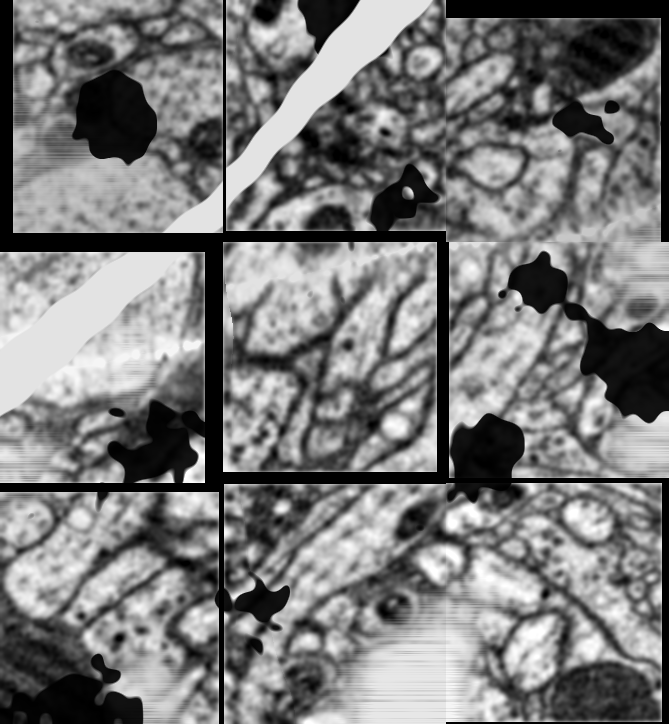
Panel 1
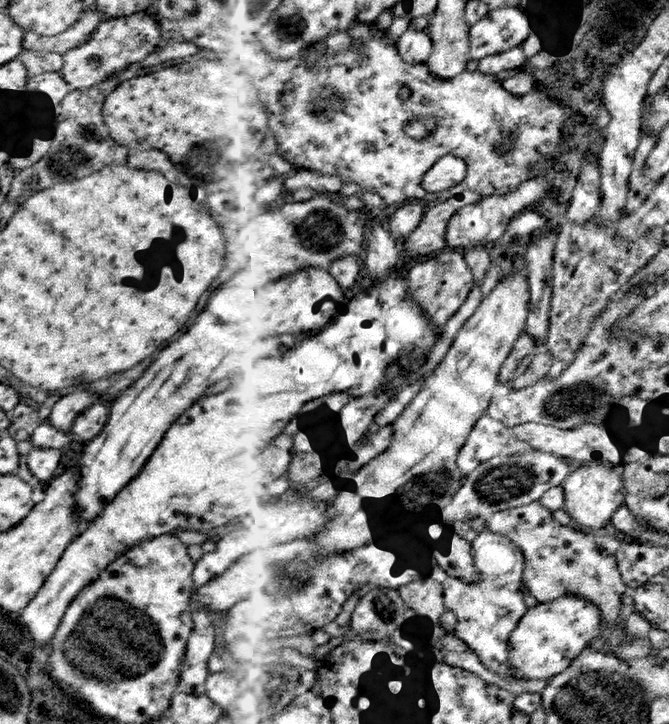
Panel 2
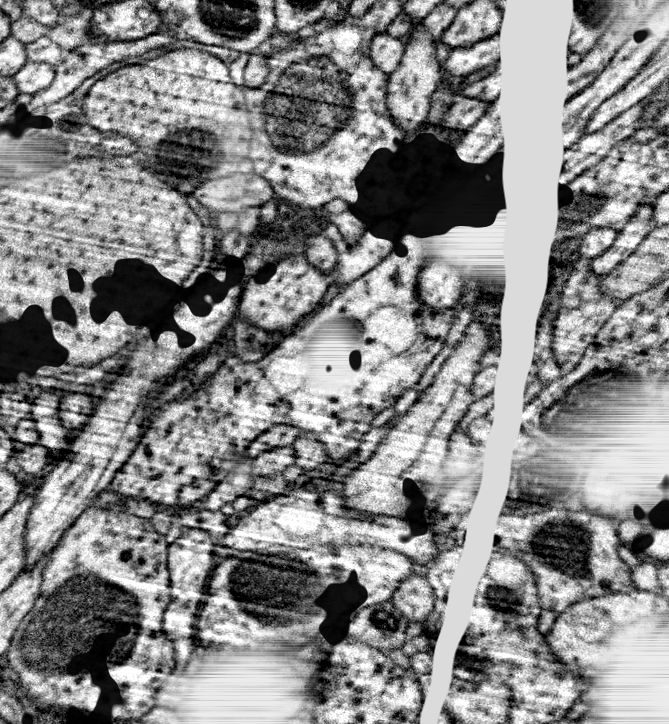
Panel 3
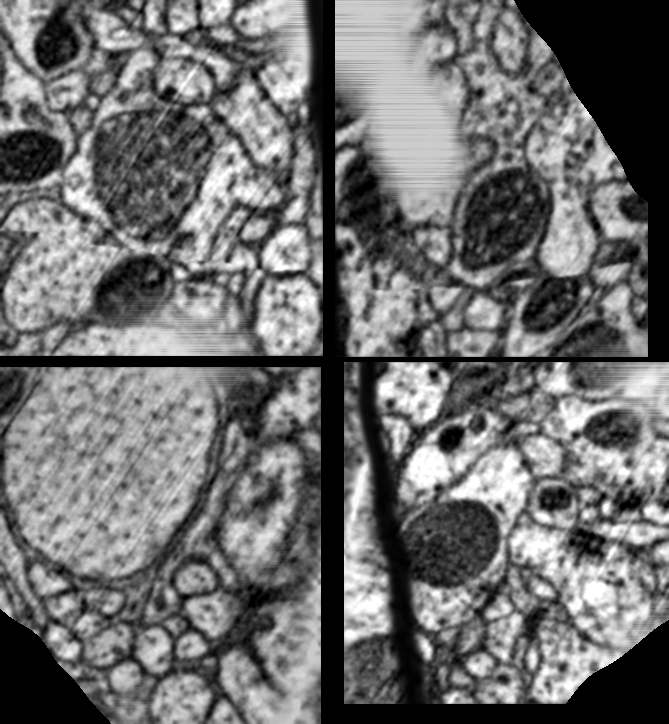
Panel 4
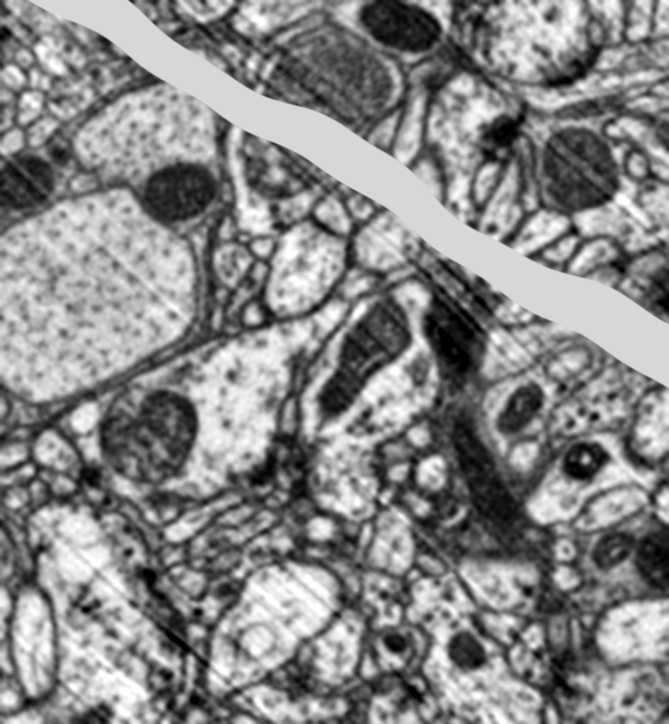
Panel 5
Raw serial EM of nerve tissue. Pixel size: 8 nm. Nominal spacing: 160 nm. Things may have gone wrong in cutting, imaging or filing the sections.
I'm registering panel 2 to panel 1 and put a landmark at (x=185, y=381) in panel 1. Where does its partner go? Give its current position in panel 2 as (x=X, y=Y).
(x=181, y=357)

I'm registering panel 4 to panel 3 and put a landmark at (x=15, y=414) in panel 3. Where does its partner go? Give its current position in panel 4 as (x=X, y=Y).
(x=146, y=608)

